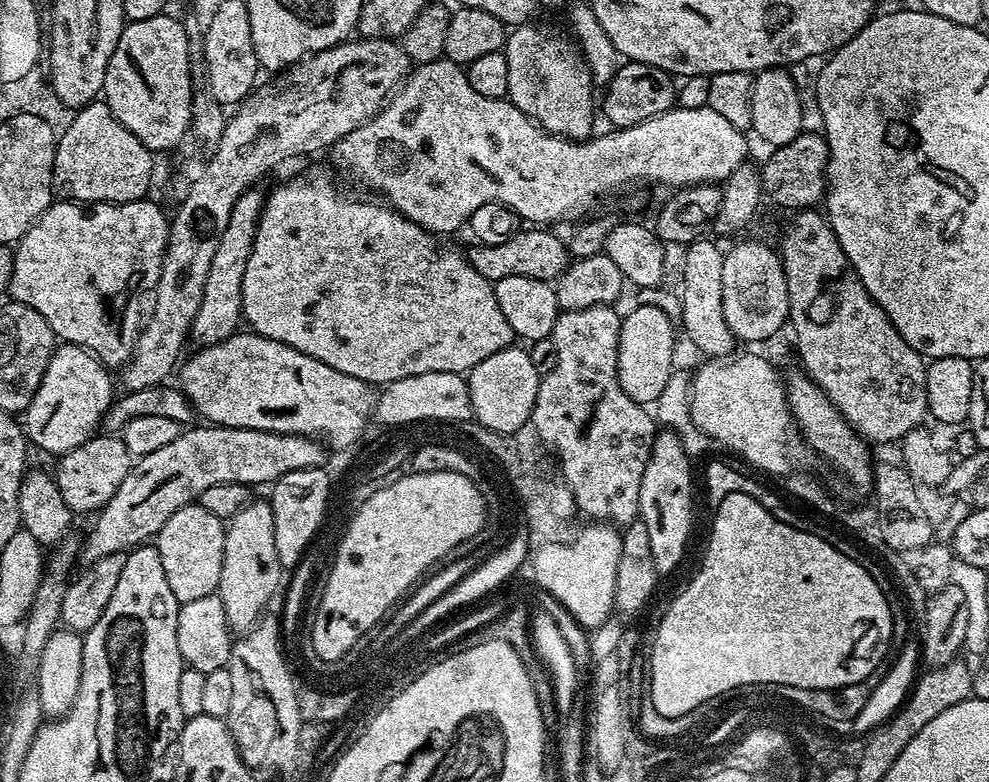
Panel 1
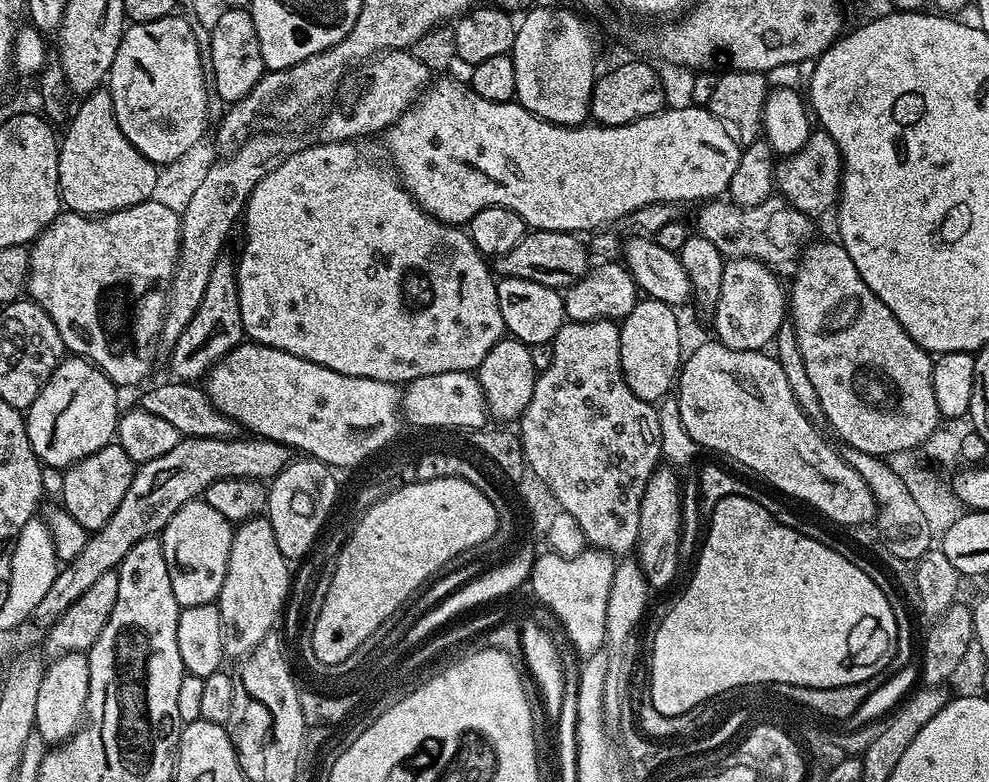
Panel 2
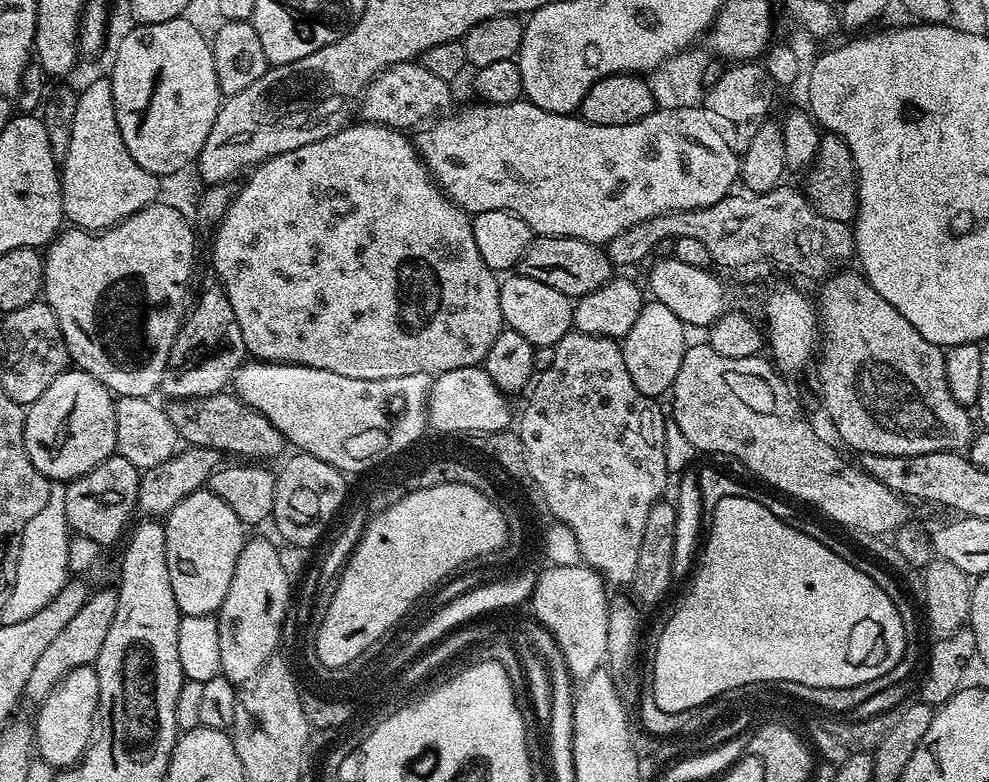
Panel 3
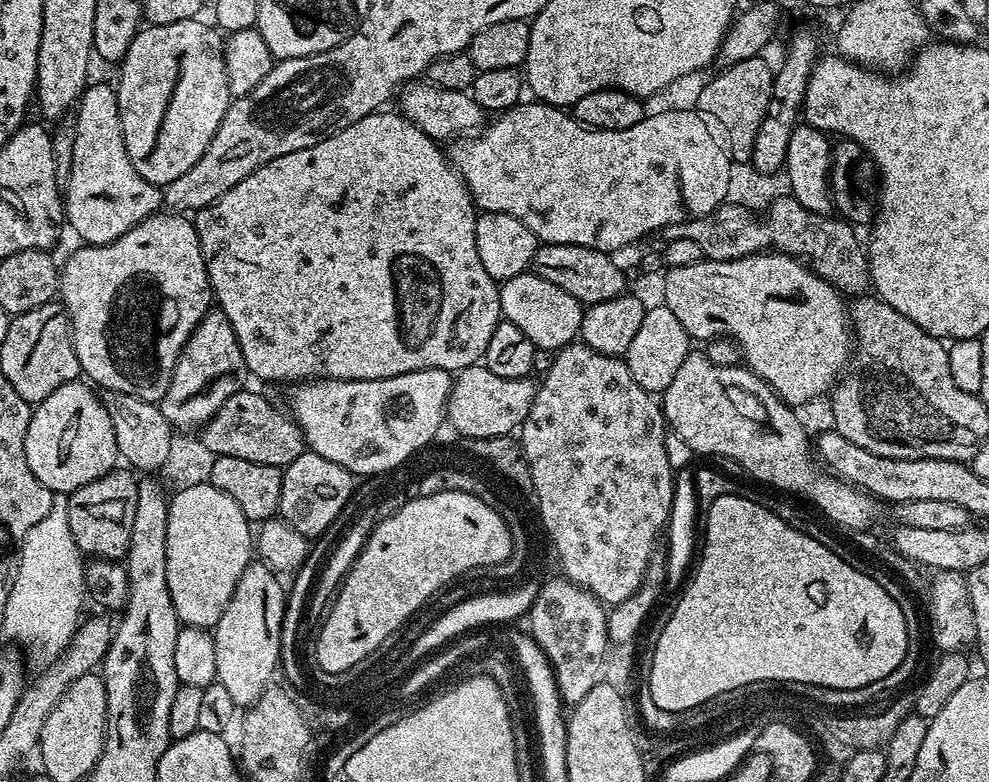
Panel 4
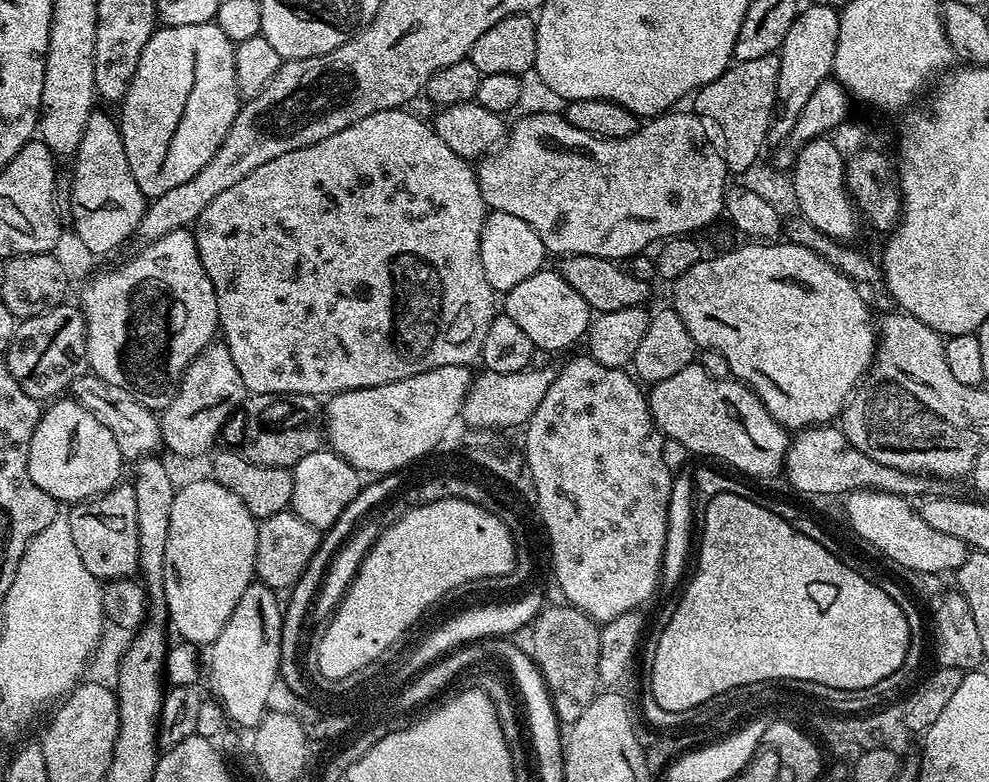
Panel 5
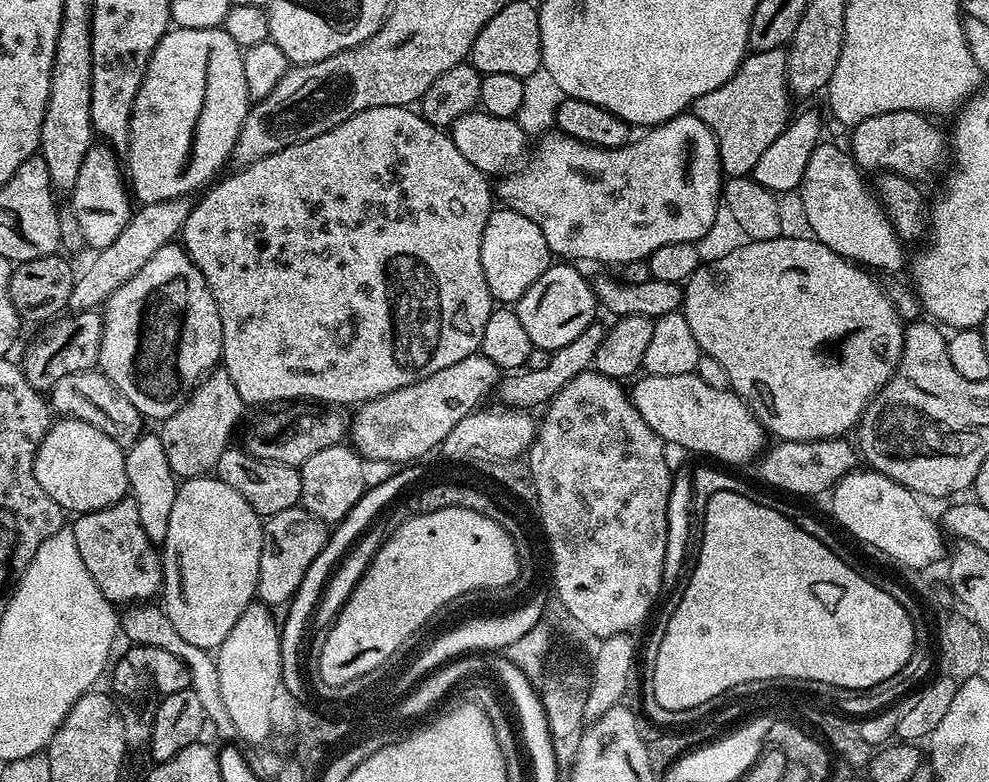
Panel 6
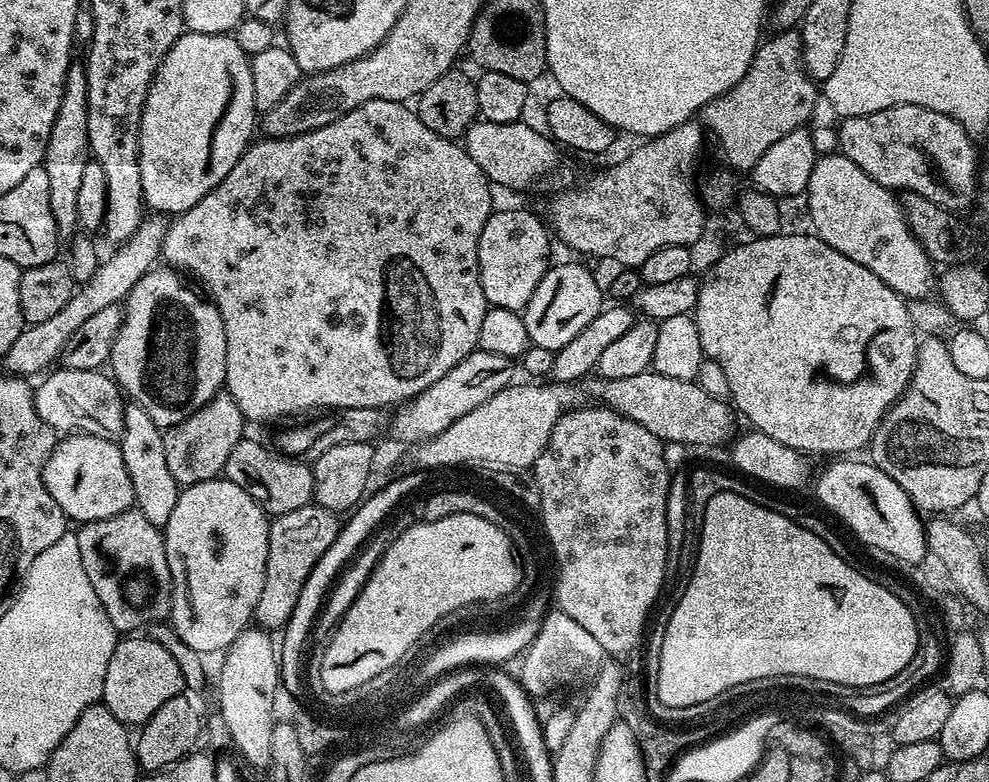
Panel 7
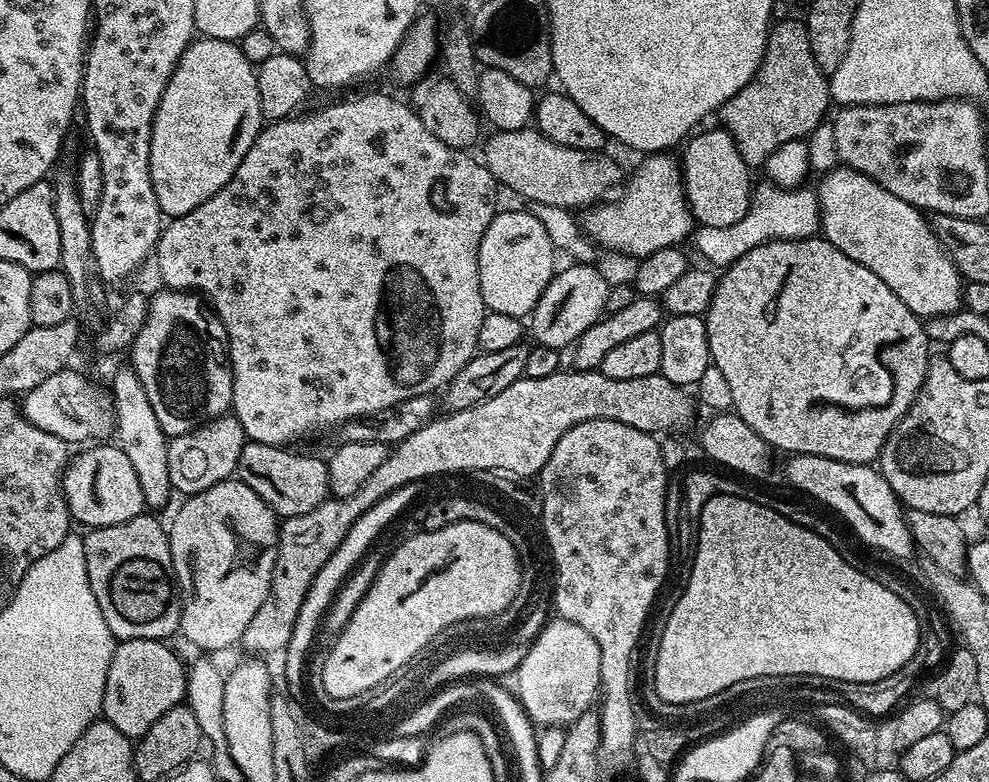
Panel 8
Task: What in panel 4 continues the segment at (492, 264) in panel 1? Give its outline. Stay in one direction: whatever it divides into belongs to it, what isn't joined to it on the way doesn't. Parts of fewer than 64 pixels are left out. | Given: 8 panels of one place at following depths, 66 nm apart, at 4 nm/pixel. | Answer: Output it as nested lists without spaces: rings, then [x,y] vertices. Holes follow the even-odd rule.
[[[541,243],[532,259],[531,271],[587,306],[625,295],[624,272],[612,260],[615,259],[609,253],[590,250],[590,246]]]

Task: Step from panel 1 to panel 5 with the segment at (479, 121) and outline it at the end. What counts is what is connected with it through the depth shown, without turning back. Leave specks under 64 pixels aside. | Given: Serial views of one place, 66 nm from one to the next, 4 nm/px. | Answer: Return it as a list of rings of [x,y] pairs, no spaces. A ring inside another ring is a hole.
[[[669,110],[661,115],[651,117],[651,119],[649,119],[647,122],[641,123],[639,127],[637,127],[637,130],[634,134],[623,136],[617,140],[607,140],[605,136],[595,136],[586,130],[578,130],[578,126],[570,126],[570,122],[559,111],[532,112],[529,114],[529,116],[522,117],[521,120],[513,126],[513,128],[511,125],[511,127],[507,129],[506,139],[503,141],[503,143],[501,143],[495,150],[489,151],[487,155],[485,155],[483,159],[481,159],[479,163],[475,165],[476,181],[480,184],[480,189],[482,190],[482,198],[484,199],[485,209],[494,212],[501,212],[502,214],[514,214],[514,218],[522,218],[522,222],[526,222],[526,226],[530,226],[530,230],[534,230],[534,234],[538,234],[538,238],[542,238],[545,253],[552,255],[553,252],[553,254],[556,255],[556,258],[563,258],[566,256],[593,256],[594,258],[606,258],[607,260],[624,262],[633,256],[643,253],[645,249],[648,248],[646,247],[647,244],[653,244],[653,246],[656,246],[665,240],[671,240],[674,236],[688,236],[689,234],[696,234],[692,232],[698,231],[699,228],[706,227],[707,224],[714,223],[715,220],[719,218],[719,216],[721,218],[722,213],[725,211],[724,197],[725,191],[730,184],[730,181],[728,181],[728,179],[730,179],[730,173],[728,167],[724,165],[724,157],[718,151],[717,145],[713,143],[713,141],[712,145],[711,142],[708,141],[707,134],[704,133],[704,127],[706,127],[705,121],[701,119],[699,115],[693,114],[691,111],[689,111],[690,113],[676,111],[677,110]]]

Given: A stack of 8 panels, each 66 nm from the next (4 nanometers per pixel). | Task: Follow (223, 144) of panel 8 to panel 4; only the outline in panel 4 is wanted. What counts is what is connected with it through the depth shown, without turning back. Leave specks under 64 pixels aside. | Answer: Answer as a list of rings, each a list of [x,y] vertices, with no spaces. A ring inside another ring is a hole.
[[[197,18],[141,27],[130,42],[124,59],[118,64],[120,77],[114,80],[114,87],[126,154],[130,154],[134,170],[138,170],[146,182],[157,186],[174,182],[174,178],[182,178],[182,174],[186,174],[186,170],[190,170],[190,166],[206,154],[210,138],[214,138],[218,126],[222,126],[222,118],[226,118],[228,105],[234,99],[226,78],[224,40],[211,23],[203,24],[202,21]]]

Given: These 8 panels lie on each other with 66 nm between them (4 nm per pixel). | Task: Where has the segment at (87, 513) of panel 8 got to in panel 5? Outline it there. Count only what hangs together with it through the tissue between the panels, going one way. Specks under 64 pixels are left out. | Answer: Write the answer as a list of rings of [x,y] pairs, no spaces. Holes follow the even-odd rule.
[[[56,398],[41,411],[34,438],[30,438],[28,455],[28,473],[30,478],[34,478],[34,486],[46,490],[46,494],[50,494],[58,502],[64,503],[65,500],[65,505],[71,506],[79,504],[81,500],[93,500],[95,496],[109,492],[115,484],[121,483],[120,471],[124,467],[126,461],[118,450],[118,442],[114,442],[114,434],[110,434],[108,427],[79,400]]]

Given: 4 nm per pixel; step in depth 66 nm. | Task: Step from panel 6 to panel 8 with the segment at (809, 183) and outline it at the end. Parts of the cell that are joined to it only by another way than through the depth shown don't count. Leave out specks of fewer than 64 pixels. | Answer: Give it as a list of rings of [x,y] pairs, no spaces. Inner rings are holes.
[[[837,166],[831,172],[823,173],[819,177],[820,188],[815,189],[816,197],[820,199],[820,232],[823,239],[829,240],[846,258],[854,258],[870,274],[878,274],[911,312],[921,318],[929,318],[940,315],[950,315],[962,308],[965,299],[966,284],[962,279],[954,261],[944,249],[944,243],[932,233],[929,221],[925,213],[919,208],[910,206],[910,202],[902,202],[902,198],[890,194],[878,182],[874,182],[866,174],[862,174],[853,168]]]

